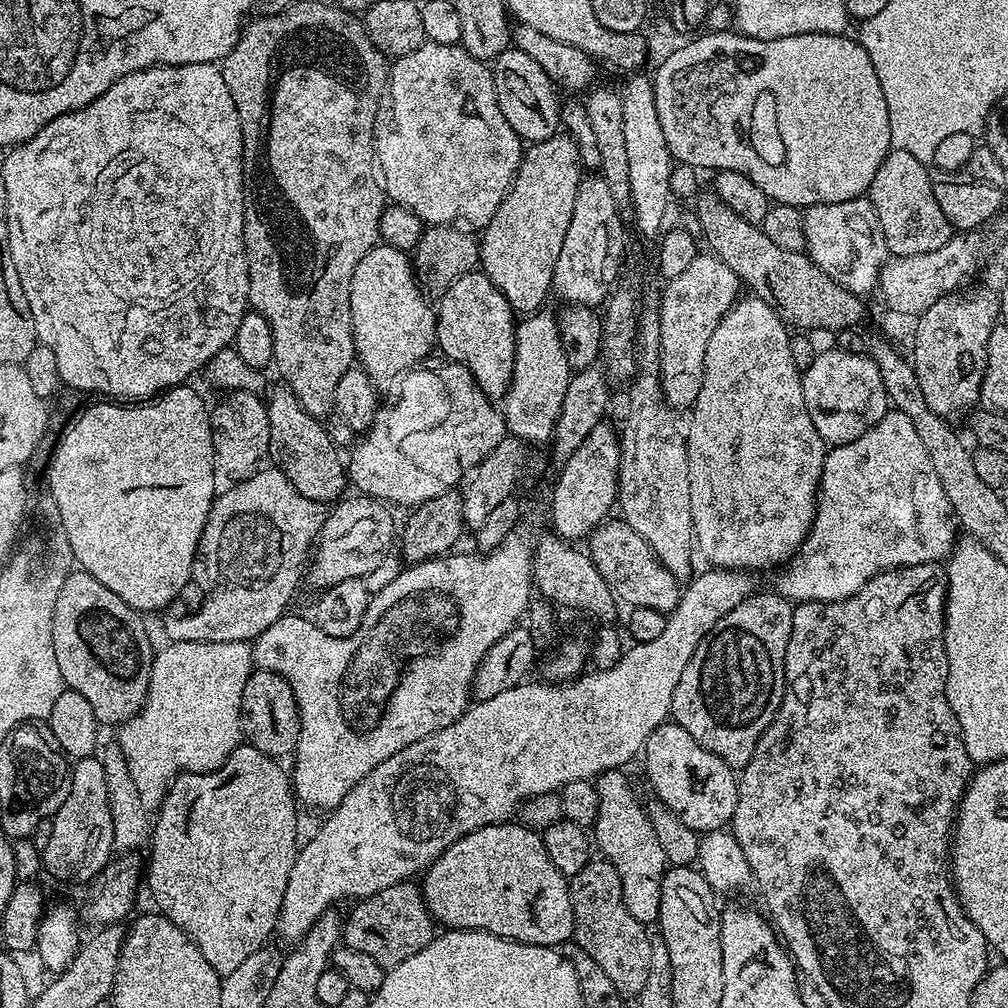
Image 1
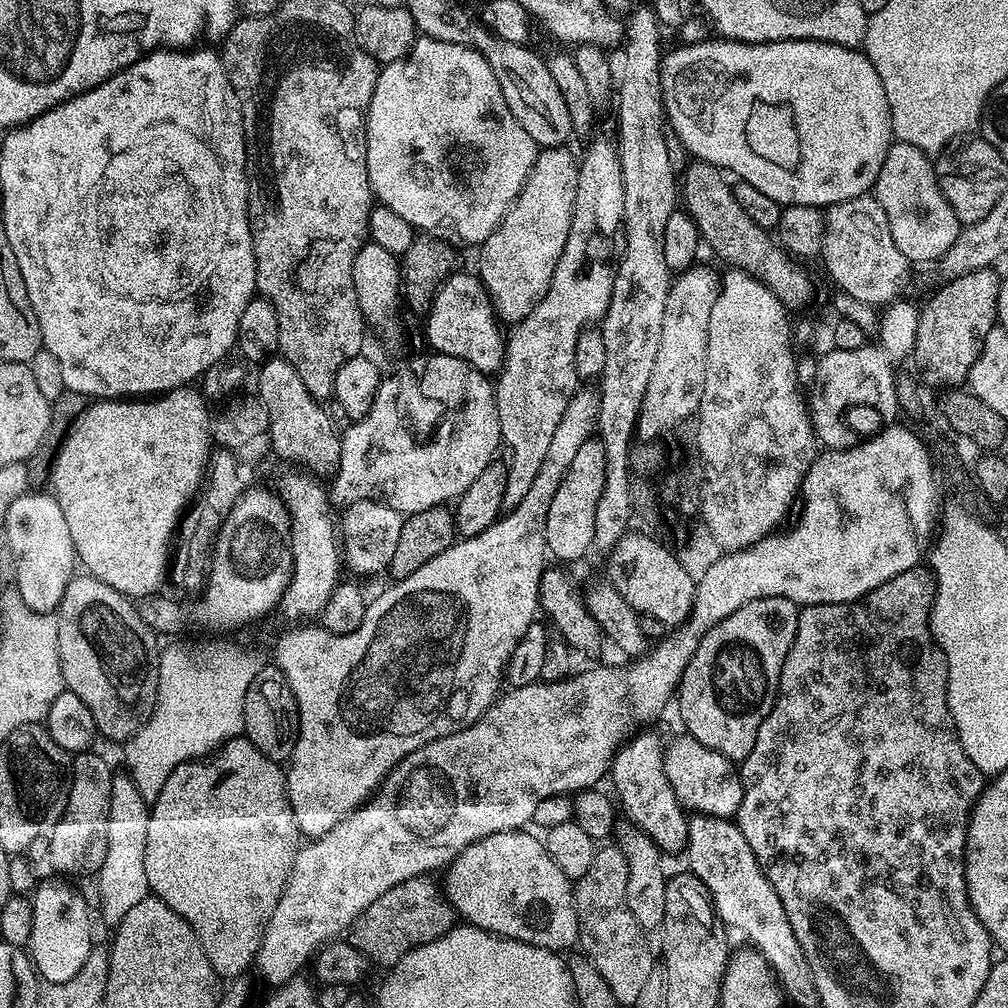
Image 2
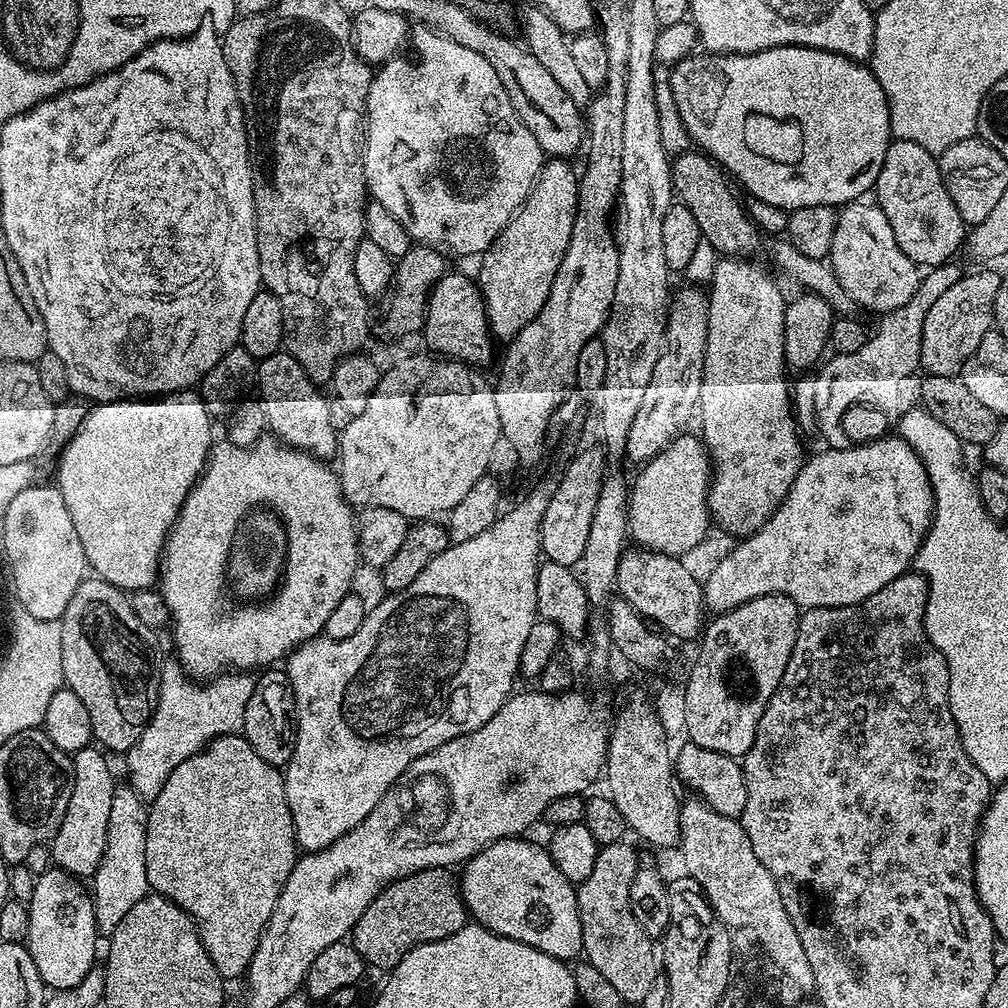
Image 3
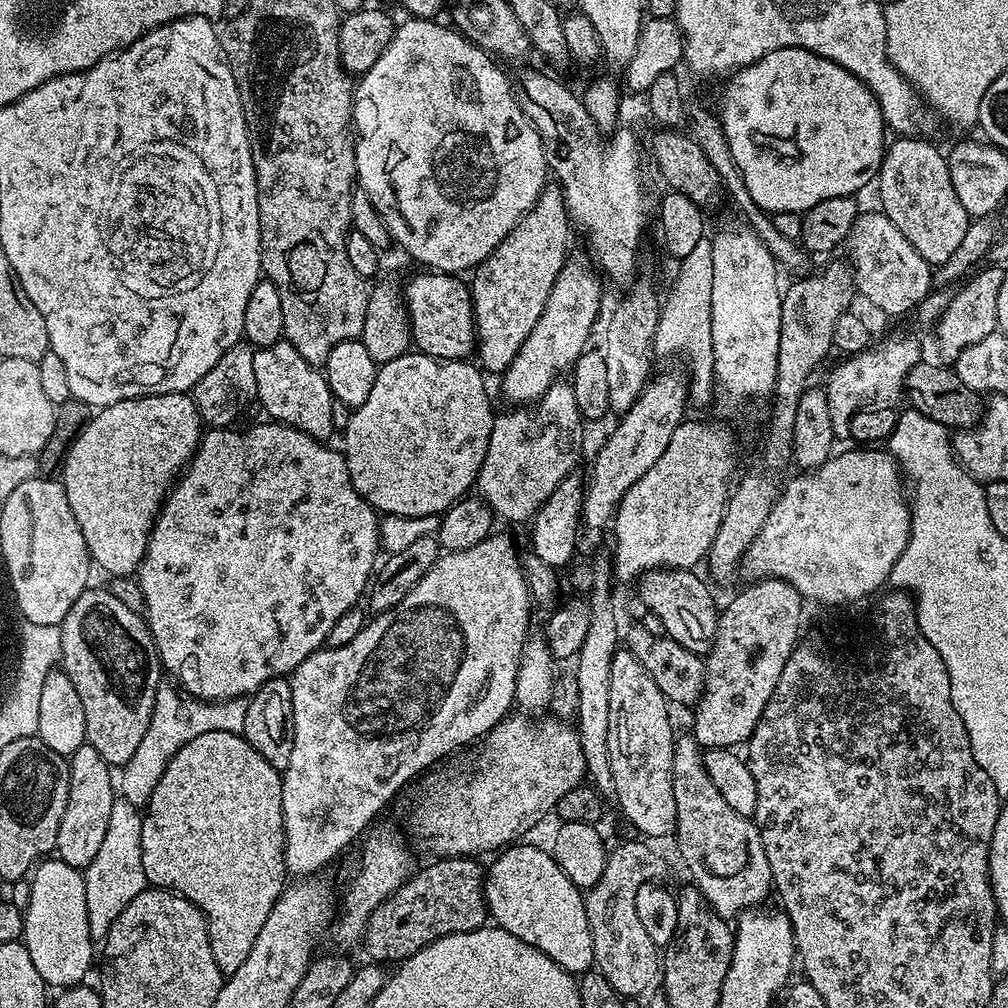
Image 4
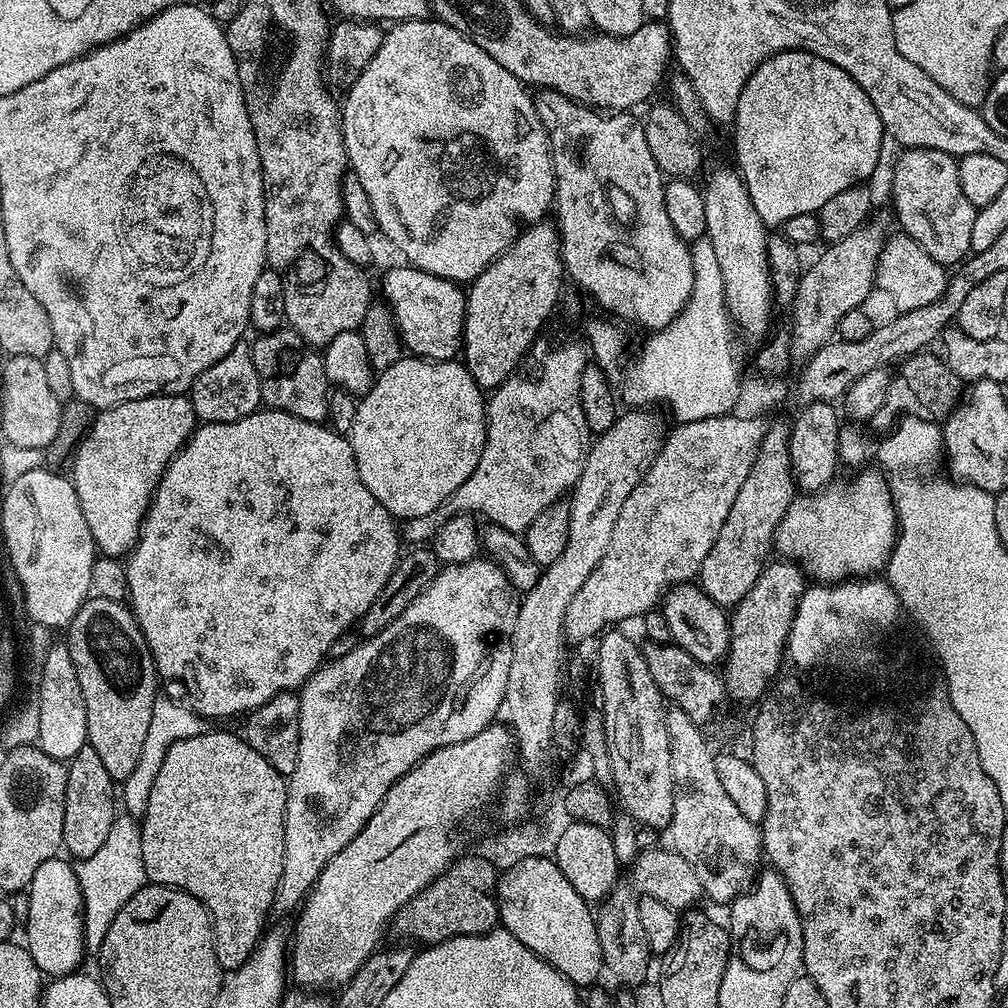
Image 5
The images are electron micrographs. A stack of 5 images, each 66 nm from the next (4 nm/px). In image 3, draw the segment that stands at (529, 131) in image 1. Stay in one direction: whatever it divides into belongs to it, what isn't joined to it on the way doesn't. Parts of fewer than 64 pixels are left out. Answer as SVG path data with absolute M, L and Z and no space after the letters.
M472 12L464 16L464 40L472 44L470 50L478 50L478 54L482 54L482 58L494 66L502 86L506 86L506 94L510 94L510 102L518 118L527 126L530 134L538 138L540 149L552 158L572 158L579 148L581 151L586 140L586 120L581 109L566 96L553 75L534 58L534 54L523 43L515 44L512 39L511 35L485 26Z

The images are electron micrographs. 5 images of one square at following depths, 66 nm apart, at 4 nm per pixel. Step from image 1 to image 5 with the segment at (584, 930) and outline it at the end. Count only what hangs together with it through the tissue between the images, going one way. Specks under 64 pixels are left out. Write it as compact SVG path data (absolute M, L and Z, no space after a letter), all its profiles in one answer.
M648 848L640 850L636 859L630 865L632 871L632 884L621 883L612 889L610 895L599 905L594 919L598 930L598 946L602 946L602 958L607 975L612 975L620 986L637 986L644 980L648 972L648 959L650 953L648 944L642 934L642 922L638 922L638 906L636 901L638 893L655 896L657 898L673 898L684 895L688 906L692 906L696 899L701 899L702 889L698 882L698 874L694 874L694 866L686 862L675 850L664 848Z

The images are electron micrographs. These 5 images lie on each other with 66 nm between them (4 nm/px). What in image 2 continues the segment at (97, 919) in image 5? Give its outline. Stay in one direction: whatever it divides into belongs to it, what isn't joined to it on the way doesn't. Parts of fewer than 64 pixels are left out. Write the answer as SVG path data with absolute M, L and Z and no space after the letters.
M113 771L108 815L110 826L106 830L106 858L98 873L100 912L109 926L119 924L131 908L138 906L138 902L142 902L150 895L144 861L149 811L150 805L142 798L142 794L138 794L138 786L134 786L127 771Z

